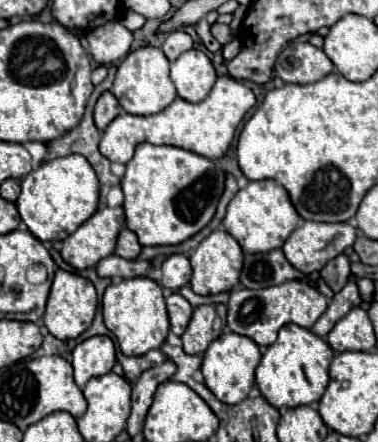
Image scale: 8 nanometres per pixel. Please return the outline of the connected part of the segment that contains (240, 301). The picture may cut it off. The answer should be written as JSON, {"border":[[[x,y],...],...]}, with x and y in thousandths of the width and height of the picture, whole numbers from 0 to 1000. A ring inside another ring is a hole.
{"border":[[[765,633],[696,656],[622,652],[611,656],[601,688],[601,738],[622,756],[659,760],[685,783],[717,783],[743,738],[780,729],[802,742],[823,742],[833,724],[860,706],[860,697],[865,697],[865,674],[849,661],[839,661],[828,647],[791,633]]]}

